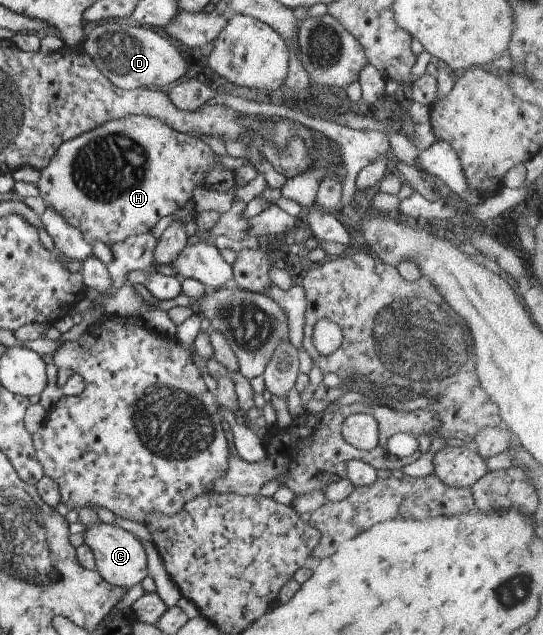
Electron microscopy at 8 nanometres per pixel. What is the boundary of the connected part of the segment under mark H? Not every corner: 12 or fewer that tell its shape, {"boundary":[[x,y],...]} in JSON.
{"boundary":[[129,115],[61,142],[36,186],[87,243],[150,233],[213,167]]}

